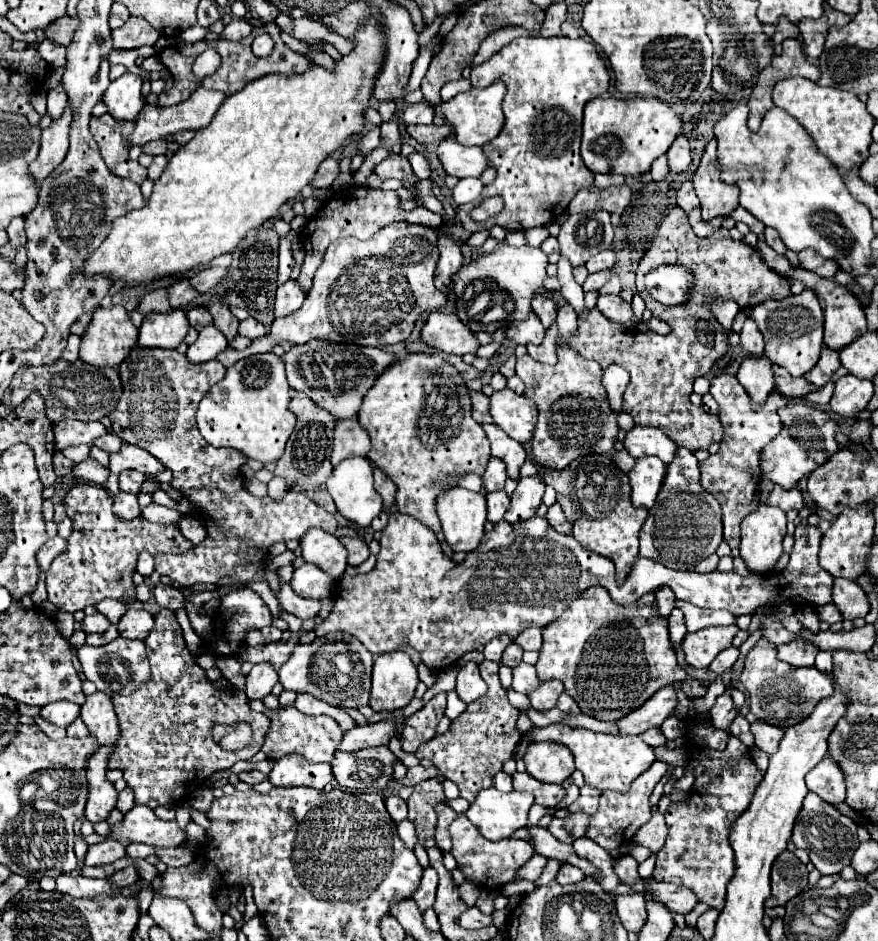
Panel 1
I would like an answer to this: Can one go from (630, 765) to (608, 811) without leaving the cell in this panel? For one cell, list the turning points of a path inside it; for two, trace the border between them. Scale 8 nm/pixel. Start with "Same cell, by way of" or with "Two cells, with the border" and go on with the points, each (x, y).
Two cells, with the border (602, 792), (606, 790), (618, 792), (629, 791), (631, 783), (637, 777), (639, 777), (641, 773), (644, 773), (656, 760)

